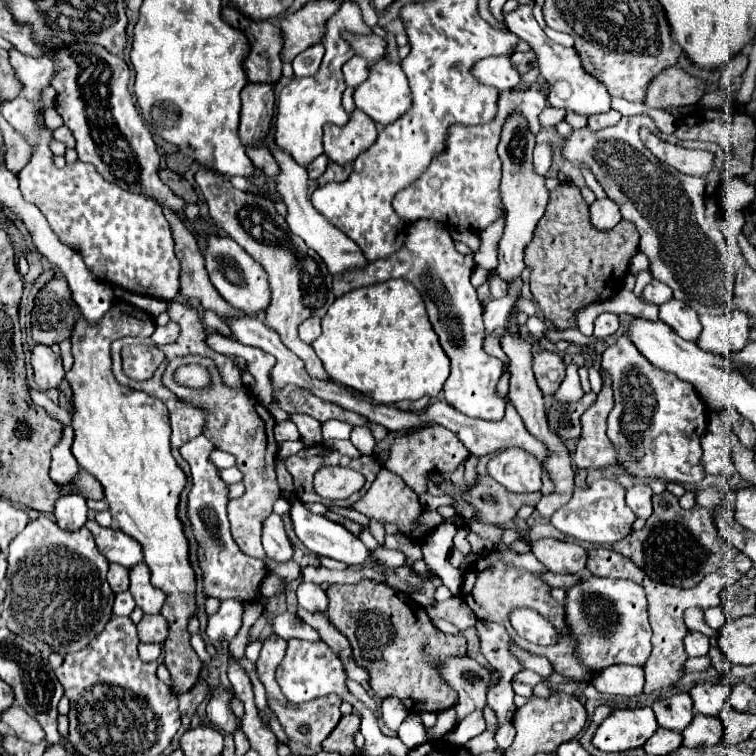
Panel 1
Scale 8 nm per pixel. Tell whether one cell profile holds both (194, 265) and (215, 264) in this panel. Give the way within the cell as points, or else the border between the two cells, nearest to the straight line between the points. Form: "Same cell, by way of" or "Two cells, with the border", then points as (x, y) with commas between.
Two cells, with the border (203, 248), (206, 270), (214, 288), (232, 308), (243, 312), (245, 316)

